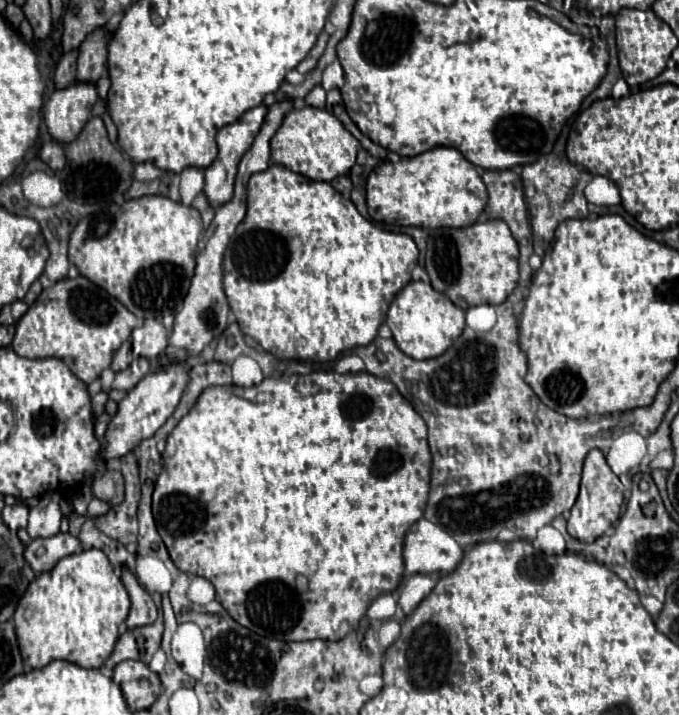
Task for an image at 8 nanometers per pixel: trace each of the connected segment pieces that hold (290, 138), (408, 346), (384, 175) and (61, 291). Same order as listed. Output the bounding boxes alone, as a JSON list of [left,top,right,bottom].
[[270,107,358,181],[386,281,466,359],[366,147,488,229],[12,279,138,383]]

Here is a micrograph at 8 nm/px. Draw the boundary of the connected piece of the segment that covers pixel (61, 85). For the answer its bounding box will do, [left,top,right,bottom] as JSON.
[54,51,78,89]

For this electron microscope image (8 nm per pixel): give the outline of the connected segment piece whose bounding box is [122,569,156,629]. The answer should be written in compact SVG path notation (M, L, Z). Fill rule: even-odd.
M128 569L122 571L122 583L130 595L130 601L132 601L130 615L126 619L126 627L136 629L140 625L150 625L152 621L156 621L156 605L154 605L152 597Z

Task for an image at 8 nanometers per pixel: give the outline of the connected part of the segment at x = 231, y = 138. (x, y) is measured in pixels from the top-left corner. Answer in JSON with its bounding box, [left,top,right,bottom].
[204,103,268,207]

